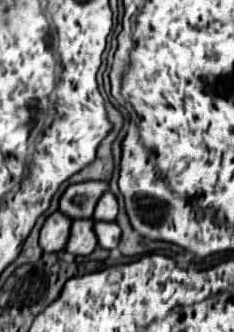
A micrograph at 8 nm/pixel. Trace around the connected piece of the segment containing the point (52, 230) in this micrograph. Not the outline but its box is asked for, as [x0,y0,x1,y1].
[39,211,73,253]

